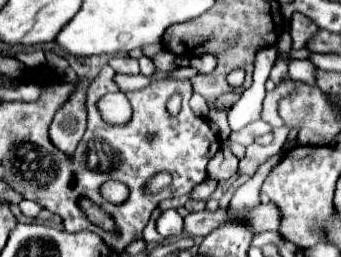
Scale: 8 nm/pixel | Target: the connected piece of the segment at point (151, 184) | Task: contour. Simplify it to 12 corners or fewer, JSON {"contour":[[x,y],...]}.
{"contour":[[163,171],[147,182],[145,193],[155,194],[171,183],[172,177]]}

